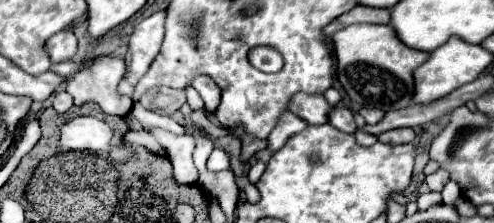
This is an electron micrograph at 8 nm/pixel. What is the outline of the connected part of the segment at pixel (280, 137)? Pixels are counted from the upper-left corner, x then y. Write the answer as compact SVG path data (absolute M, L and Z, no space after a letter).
M291 111L285 113L285 117L279 119L277 127L275 127L273 133L269 135L269 139L267 139L267 149L269 149L271 153L277 153L277 149L281 149L281 147L287 143L289 137L293 137L293 135L299 133L299 131L303 131L305 127L307 127L307 123L305 123L303 119L297 119Z

